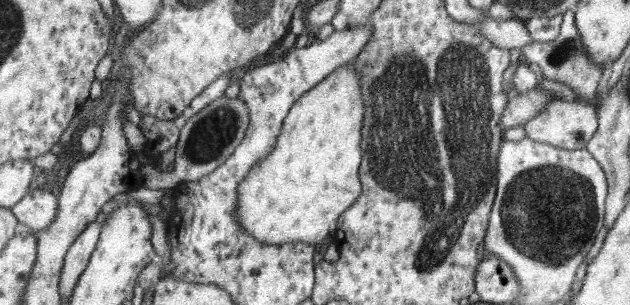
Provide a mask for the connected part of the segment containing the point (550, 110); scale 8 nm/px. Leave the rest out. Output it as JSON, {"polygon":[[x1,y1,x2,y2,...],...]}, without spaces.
{"polygon":[[555,98,549,100,548,104,523,126,527,136,535,141,546,142,547,145,558,146,561,149,583,149,597,131,598,114,595,103,585,103,577,99,568,102]]}

